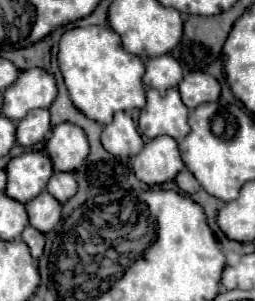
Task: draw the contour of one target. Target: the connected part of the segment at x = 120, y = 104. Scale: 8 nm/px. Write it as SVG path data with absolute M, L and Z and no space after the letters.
M87 26L67 30L59 42L57 62L73 106L81 110L89 120L109 124L115 112L131 112L143 108L143 62L123 50L119 36L115 36L111 28Z

